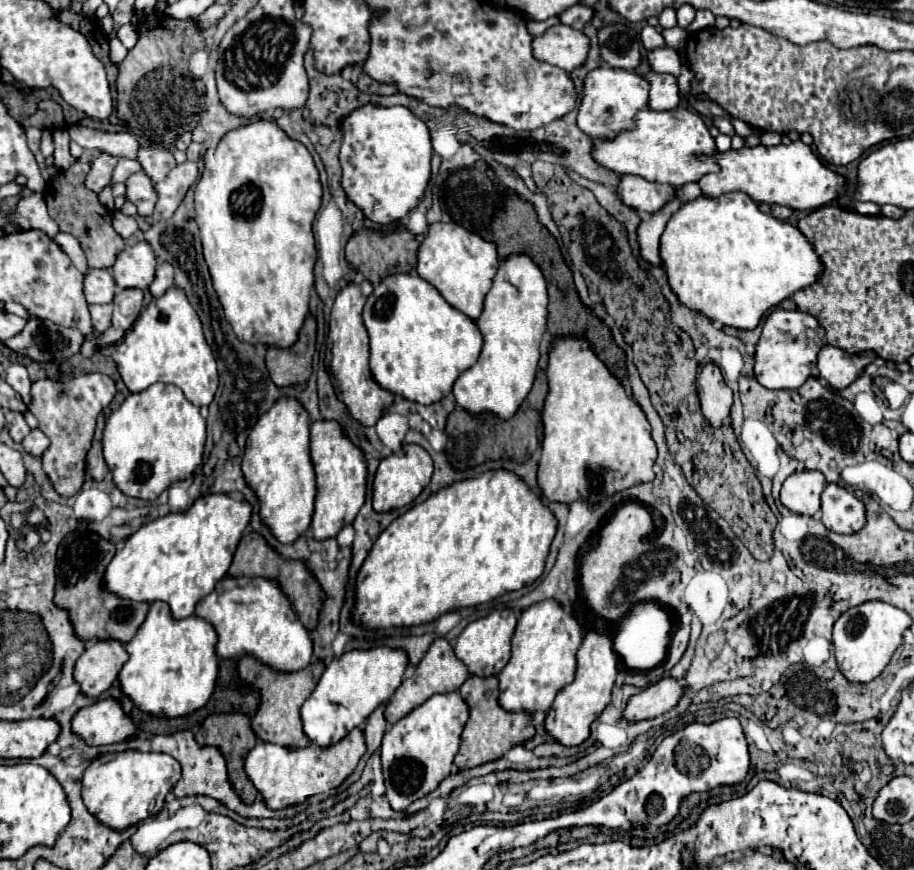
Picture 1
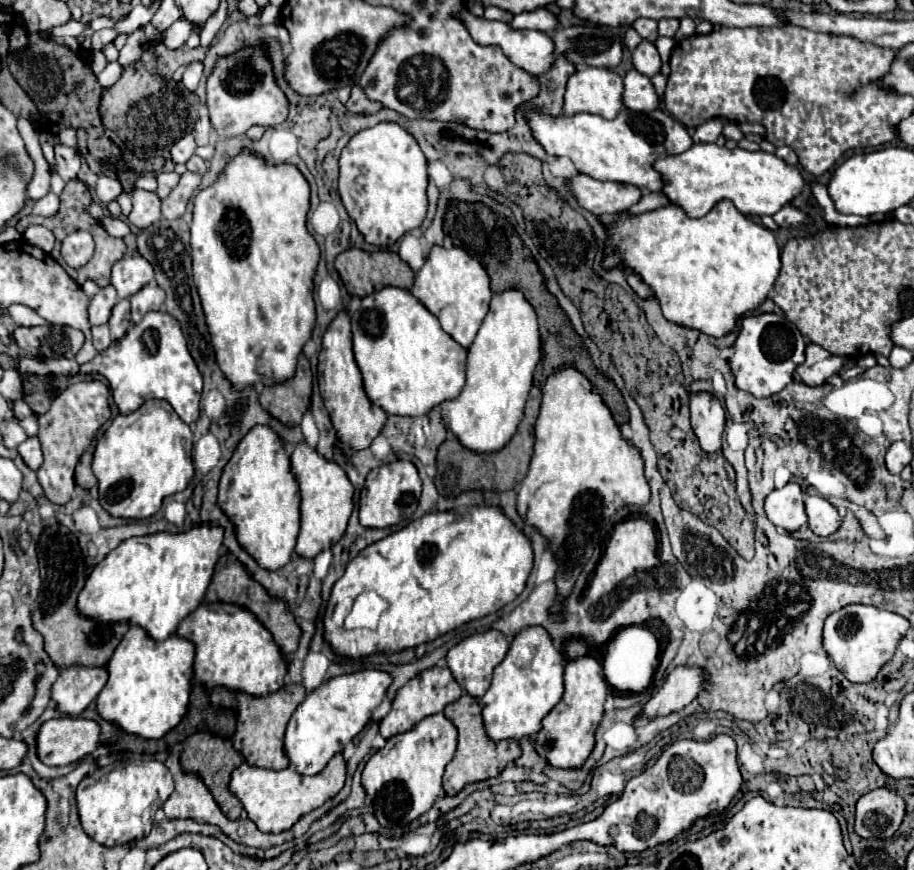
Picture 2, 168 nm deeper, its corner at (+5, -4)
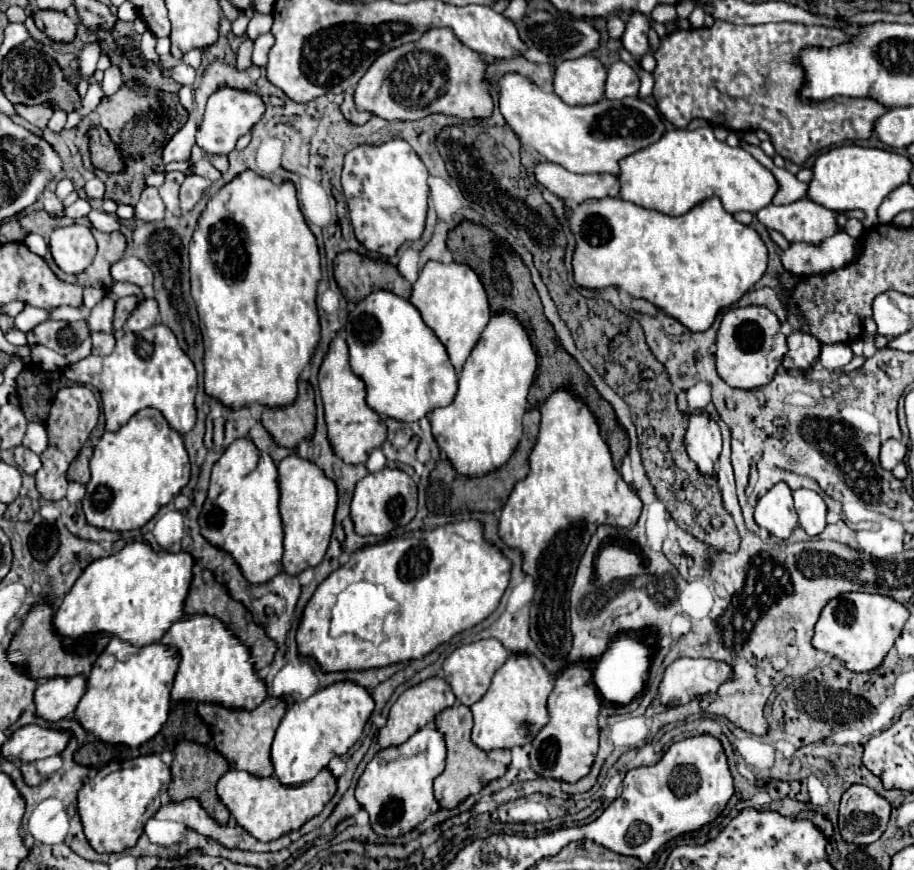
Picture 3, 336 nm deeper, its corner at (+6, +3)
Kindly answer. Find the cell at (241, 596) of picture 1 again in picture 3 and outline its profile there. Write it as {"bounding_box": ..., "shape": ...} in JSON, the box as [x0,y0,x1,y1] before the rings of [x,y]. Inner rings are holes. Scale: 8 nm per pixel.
{"bounding_box":[160,613,268,709],"shape":[[[196,613],[176,621],[160,643],[178,651],[180,665],[176,671],[172,701],[220,701],[220,705],[240,705],[240,709],[254,709],[268,697],[266,683],[258,677],[252,663],[252,653],[234,629],[222,619]]]}

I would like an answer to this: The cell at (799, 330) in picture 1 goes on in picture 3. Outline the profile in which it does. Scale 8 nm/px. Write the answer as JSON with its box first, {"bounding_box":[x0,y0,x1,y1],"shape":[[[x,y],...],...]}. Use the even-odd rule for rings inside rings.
{"bounding_box":[716,307,786,389],"shape":[[[734,307],[724,313],[716,339],[716,369],[730,387],[758,389],[768,385],[782,365],[786,353],[786,333],[782,331],[782,323],[770,309]]]}

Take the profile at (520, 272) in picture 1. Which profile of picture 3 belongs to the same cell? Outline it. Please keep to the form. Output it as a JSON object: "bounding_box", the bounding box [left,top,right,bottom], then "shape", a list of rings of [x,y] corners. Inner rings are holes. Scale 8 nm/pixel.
{"bounding_box":[428,311,538,473],"shape":[[[500,311],[494,313],[482,331],[476,347],[472,349],[470,357],[464,363],[464,369],[460,371],[458,377],[458,393],[454,401],[448,407],[438,407],[434,409],[428,419],[432,423],[432,433],[440,445],[440,449],[446,451],[448,459],[452,461],[454,469],[458,473],[490,473],[498,467],[502,467],[512,451],[516,449],[520,437],[522,437],[522,415],[526,411],[526,397],[528,389],[534,381],[538,357],[536,351],[530,343],[530,337],[518,319],[516,313],[510,311]]]}

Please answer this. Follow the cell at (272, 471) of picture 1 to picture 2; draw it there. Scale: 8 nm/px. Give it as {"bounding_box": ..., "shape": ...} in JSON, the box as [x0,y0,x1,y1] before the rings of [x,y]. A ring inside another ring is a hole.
{"bounding_box":[217,426,299,568],"shape":[[[255,426],[251,428],[243,440],[237,444],[231,460],[223,468],[221,480],[219,480],[219,494],[217,494],[217,506],[225,512],[225,516],[235,526],[235,536],[241,548],[261,564],[261,568],[283,568],[293,554],[295,540],[299,534],[299,484],[295,476],[291,474],[291,460],[287,454],[285,444],[281,438],[269,428],[269,426]]]}

